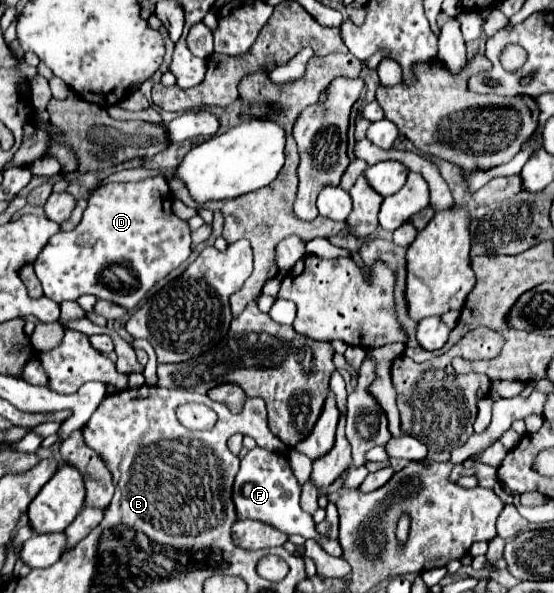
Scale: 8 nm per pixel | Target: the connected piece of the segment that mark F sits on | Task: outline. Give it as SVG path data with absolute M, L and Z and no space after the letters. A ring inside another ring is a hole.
M254 448L250 450L242 462L240 462L240 472L236 474L234 482L234 504L240 520L252 518L252 520L264 520L266 524L272 524L274 528L280 528L286 534L300 534L306 540L316 540L330 556L342 558L342 548L338 540L332 540L328 536L322 536L316 530L316 522L308 512L300 508L300 484L294 476L294 470L284 454L270 452L264 448Z

